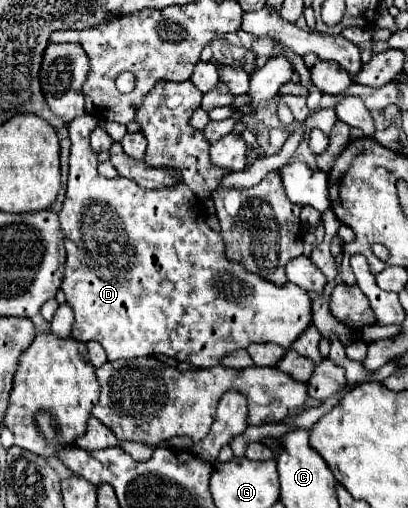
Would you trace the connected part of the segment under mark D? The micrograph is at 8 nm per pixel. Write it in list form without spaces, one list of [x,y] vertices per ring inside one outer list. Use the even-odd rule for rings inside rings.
[[[81,114],[67,124],[71,158],[59,220],[67,250],[61,290],[75,314],[71,338],[99,342],[111,362],[155,354],[185,358],[191,352],[211,348],[211,366],[217,366],[223,356],[247,348],[251,342],[275,342],[285,350],[291,348],[313,322],[309,294],[291,284],[283,288],[271,286],[263,278],[247,274],[243,266],[227,262],[221,234],[209,228],[204,205],[187,184],[179,182],[163,190],[145,190],[129,178],[103,178],[97,172],[97,156],[89,146],[89,134],[97,126],[91,114]]]

